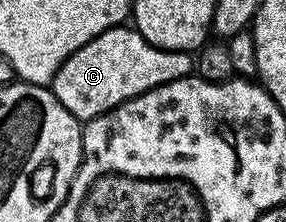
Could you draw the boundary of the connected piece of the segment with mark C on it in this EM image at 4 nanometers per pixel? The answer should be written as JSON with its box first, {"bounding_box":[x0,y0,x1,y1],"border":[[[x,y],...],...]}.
{"bounding_box":[51,27,195,123],"border":[[[118,27],[103,31],[103,35],[72,53],[59,67],[51,88],[63,108],[84,123],[163,83],[188,77],[194,69],[195,61],[189,53],[160,49],[147,43],[136,29]]]}

